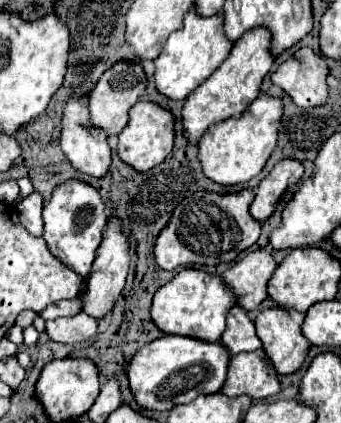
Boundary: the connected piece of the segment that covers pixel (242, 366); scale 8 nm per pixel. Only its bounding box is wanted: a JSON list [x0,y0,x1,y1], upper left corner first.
[223,350,281,400]

